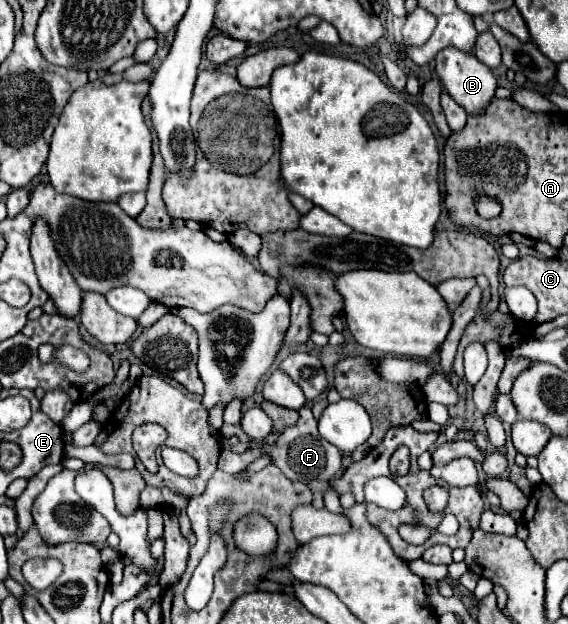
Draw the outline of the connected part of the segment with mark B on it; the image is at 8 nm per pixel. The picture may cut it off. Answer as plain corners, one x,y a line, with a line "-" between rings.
446,47
436,55
436,73
444,83
444,89
454,97
458,105
466,109
466,113
482,113
484,105
488,105
488,101
494,97
496,77
492,75
492,71
474,55
464,53
456,47

